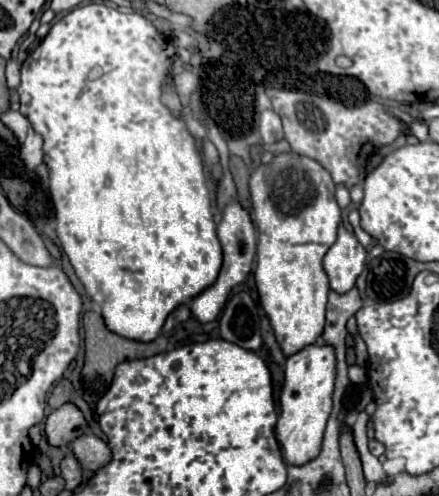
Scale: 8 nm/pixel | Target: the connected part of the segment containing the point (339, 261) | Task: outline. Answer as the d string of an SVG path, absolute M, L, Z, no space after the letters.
M344 226L338 230L338 240L330 246L330 250L324 256L324 270L330 280L330 288L336 292L348 292L354 284L360 272L364 270L366 262L366 250L356 240L352 232L348 232Z

